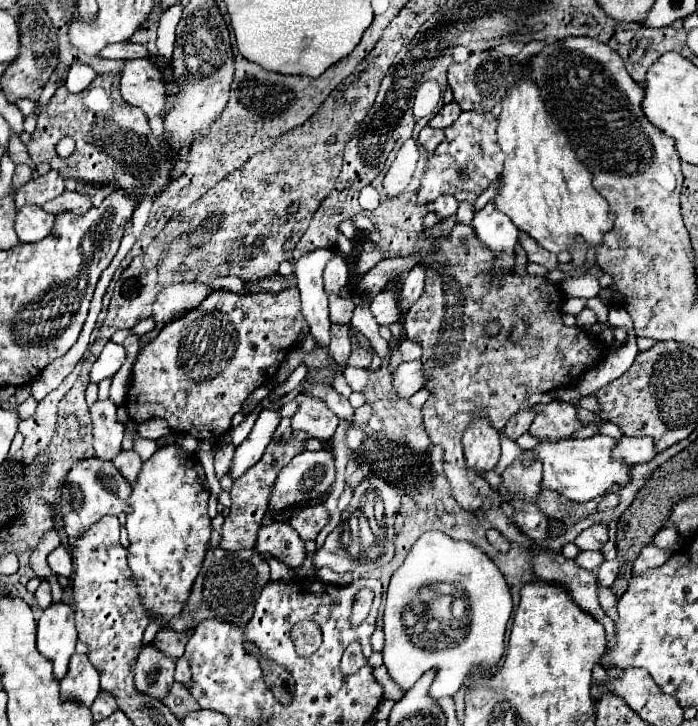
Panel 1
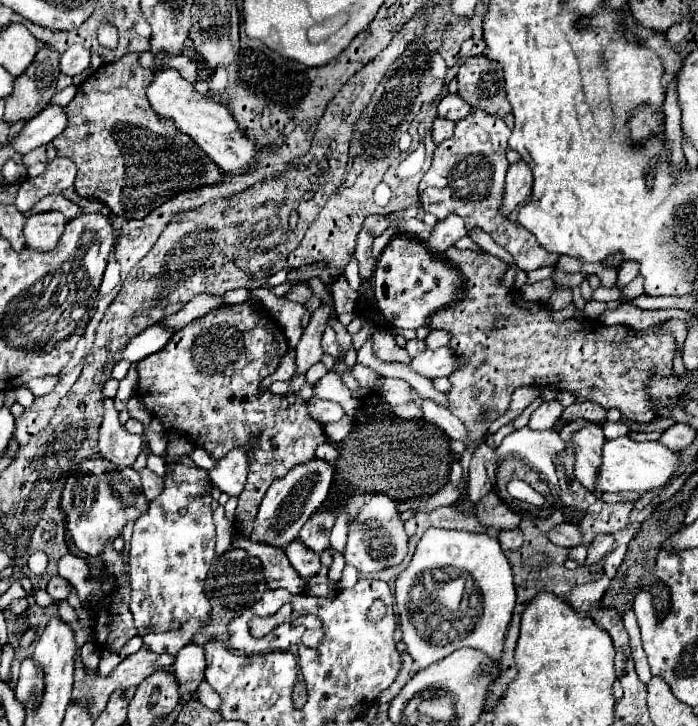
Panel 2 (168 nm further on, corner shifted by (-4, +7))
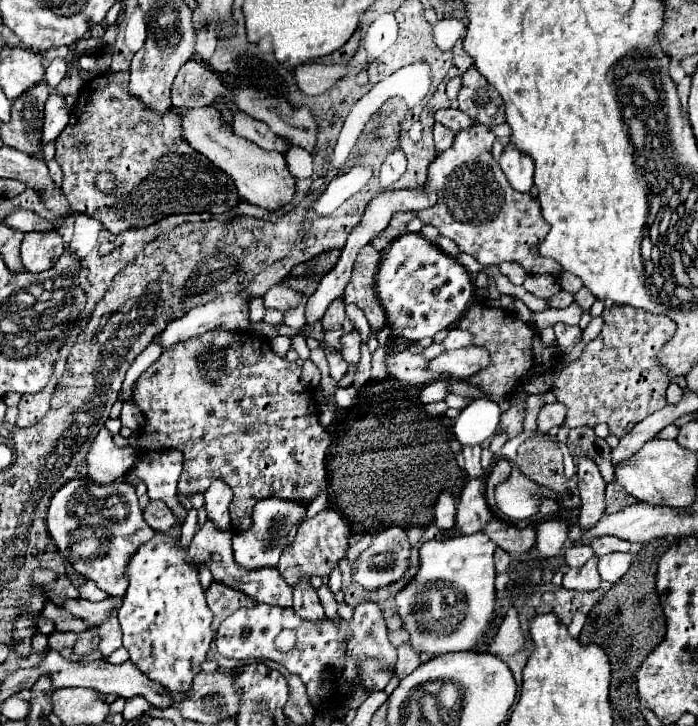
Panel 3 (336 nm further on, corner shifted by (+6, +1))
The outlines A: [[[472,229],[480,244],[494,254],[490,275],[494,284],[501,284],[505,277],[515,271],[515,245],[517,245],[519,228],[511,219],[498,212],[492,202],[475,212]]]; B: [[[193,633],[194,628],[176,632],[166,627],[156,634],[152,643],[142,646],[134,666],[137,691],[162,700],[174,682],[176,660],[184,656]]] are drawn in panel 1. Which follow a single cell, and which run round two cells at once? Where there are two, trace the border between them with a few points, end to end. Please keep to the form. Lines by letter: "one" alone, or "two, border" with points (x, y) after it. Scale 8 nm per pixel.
A: one
B: two, border (151, 643), (164, 652), (176, 659)

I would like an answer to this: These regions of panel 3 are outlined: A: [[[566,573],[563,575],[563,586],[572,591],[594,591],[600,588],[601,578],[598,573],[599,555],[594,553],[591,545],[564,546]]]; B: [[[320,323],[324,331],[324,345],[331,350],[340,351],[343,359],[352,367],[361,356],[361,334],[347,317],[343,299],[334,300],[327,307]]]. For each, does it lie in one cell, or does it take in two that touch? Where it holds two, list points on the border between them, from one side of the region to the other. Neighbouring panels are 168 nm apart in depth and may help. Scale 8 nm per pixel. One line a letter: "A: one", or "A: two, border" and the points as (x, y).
A: two, border (594, 553), (579, 567), (567, 567)
B: two, border (354, 327), (339, 339), (340, 350)

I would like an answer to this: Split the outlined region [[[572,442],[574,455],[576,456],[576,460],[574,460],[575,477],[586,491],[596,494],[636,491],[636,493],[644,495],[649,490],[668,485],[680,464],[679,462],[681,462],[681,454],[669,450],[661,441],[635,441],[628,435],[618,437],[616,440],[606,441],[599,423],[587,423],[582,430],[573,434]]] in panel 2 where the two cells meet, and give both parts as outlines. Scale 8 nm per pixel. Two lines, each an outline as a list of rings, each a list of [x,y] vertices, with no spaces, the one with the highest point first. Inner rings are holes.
[[[587,423],[572,436],[574,455],[574,474],[578,482],[588,492],[598,494],[596,481],[602,463],[602,449],[605,445],[602,427],[599,423]]]
[[[628,435],[605,441],[602,452],[601,469],[596,481],[598,494],[636,491],[644,495],[649,490],[668,485],[681,462],[681,454],[669,450],[661,441],[635,441]]]

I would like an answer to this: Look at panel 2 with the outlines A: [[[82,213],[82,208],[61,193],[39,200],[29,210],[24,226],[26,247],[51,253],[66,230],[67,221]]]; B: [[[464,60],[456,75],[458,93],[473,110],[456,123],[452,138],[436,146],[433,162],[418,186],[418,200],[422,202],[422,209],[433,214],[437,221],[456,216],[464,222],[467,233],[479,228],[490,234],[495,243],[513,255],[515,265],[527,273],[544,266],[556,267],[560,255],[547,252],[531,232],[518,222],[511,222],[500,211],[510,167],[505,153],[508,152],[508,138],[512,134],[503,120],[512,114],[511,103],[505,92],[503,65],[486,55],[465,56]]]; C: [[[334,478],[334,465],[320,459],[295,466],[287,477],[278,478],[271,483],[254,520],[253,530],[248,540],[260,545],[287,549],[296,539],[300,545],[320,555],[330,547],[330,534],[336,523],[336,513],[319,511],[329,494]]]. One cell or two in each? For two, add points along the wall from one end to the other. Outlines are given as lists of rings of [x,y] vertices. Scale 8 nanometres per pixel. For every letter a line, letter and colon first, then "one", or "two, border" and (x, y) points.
A: two, border (29, 215), (58, 211), (68, 220)
B: two, border (473, 109), (480, 109), (502, 119)
C: two, border (318, 511), (300, 528), (298, 538)

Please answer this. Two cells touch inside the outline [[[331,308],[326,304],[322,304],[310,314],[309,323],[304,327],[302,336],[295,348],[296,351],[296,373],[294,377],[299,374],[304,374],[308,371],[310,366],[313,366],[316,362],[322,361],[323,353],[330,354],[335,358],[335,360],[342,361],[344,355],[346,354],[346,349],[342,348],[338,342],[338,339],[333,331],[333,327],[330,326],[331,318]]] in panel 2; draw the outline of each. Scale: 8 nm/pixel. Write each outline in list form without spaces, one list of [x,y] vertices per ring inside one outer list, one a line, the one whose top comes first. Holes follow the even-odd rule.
[[[321,303],[319,308],[310,314],[309,323],[304,327],[302,336],[295,348],[297,368],[294,377],[304,374],[310,366],[322,361],[324,353],[322,336],[326,325],[332,319],[331,312],[329,306]]]
[[[330,323],[326,325],[322,336],[322,347],[325,353],[330,354],[335,358],[335,360],[342,361],[344,355],[346,354],[346,349],[342,348],[338,342],[338,339],[333,331],[333,327]]]

